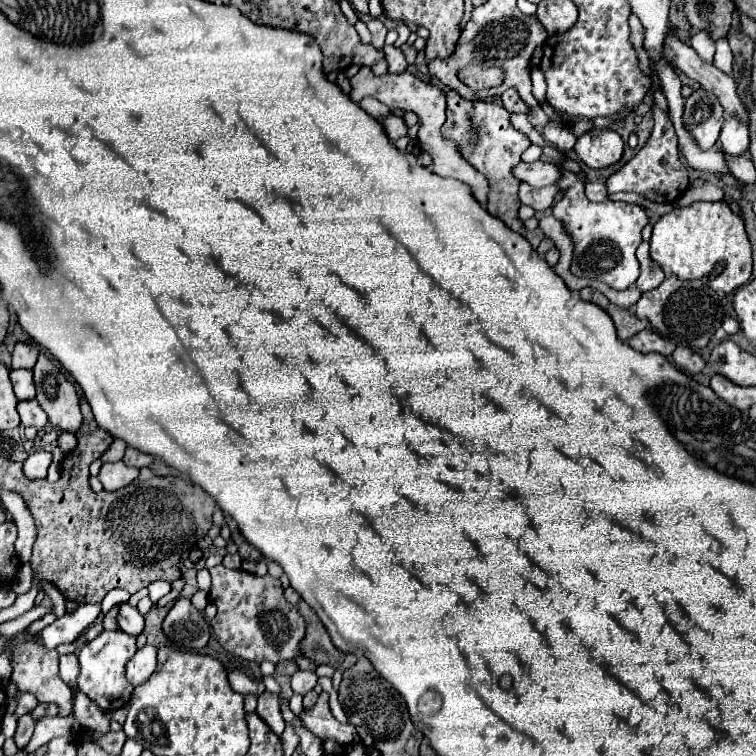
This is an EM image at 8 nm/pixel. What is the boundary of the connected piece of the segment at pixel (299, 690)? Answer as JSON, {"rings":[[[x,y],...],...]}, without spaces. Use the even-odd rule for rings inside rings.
{"rings":[[[295,671],[291,677],[291,687],[293,693],[297,695],[307,695],[309,691],[313,691],[313,687],[317,685],[317,675],[315,671]]]}

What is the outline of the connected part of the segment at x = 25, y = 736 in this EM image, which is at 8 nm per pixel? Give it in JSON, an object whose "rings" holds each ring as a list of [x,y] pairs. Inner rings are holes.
{"rings":[[[21,715],[21,717],[19,717],[17,731],[15,731],[15,737],[13,737],[19,749],[23,749],[23,747],[29,743],[29,739],[31,739],[31,735],[33,735],[33,729],[35,729],[33,717],[31,717],[31,715]]]}

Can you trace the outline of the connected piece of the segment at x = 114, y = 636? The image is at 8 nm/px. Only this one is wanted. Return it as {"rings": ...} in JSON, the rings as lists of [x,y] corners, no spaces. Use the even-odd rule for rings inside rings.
{"rings":[[[103,631],[93,641],[85,643],[79,653],[79,687],[83,693],[87,693],[103,711],[115,711],[129,703],[129,697],[133,693],[133,685],[125,677],[125,663],[135,655],[135,639],[131,635],[125,635],[125,631]]]}

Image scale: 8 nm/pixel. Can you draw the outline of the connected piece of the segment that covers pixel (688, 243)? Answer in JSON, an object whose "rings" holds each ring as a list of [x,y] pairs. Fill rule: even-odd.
{"rings":[[[697,201],[689,207],[663,215],[653,225],[651,259],[681,279],[701,279],[713,291],[731,293],[751,277],[751,243],[743,219],[737,217],[725,201]]]}

